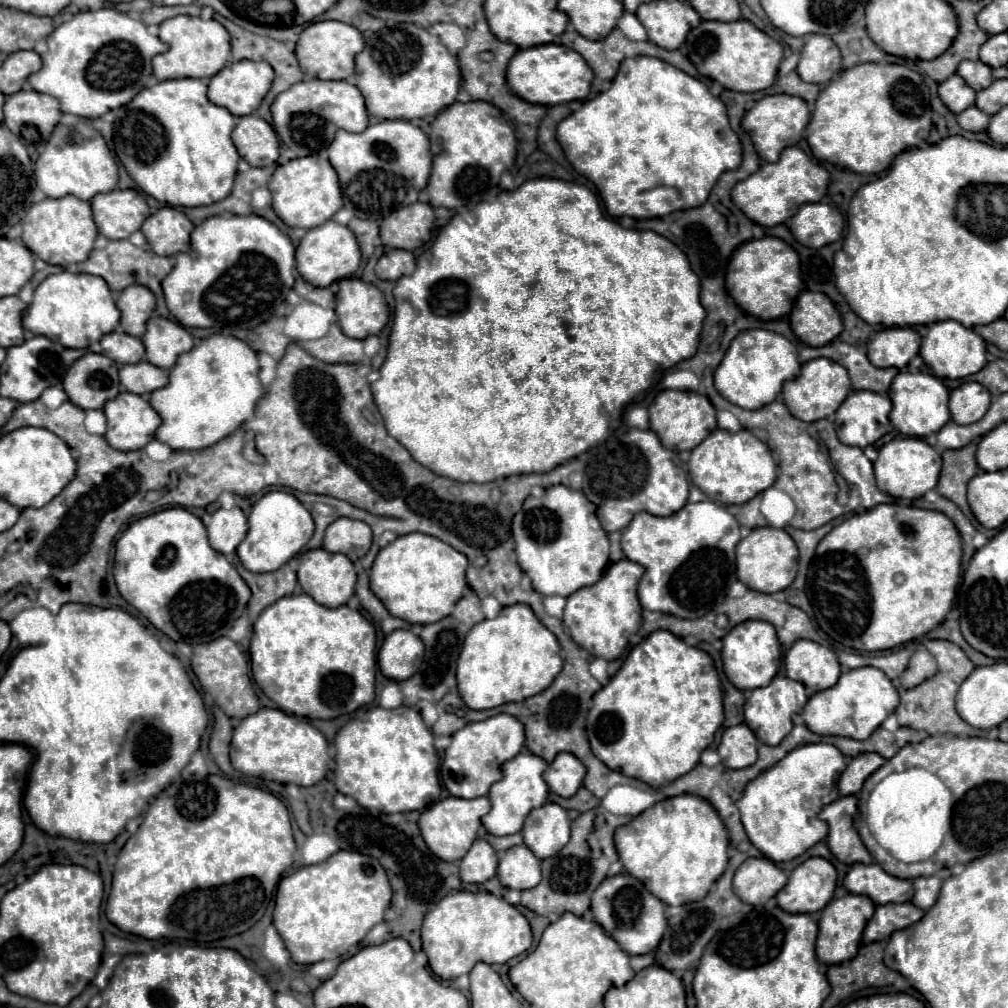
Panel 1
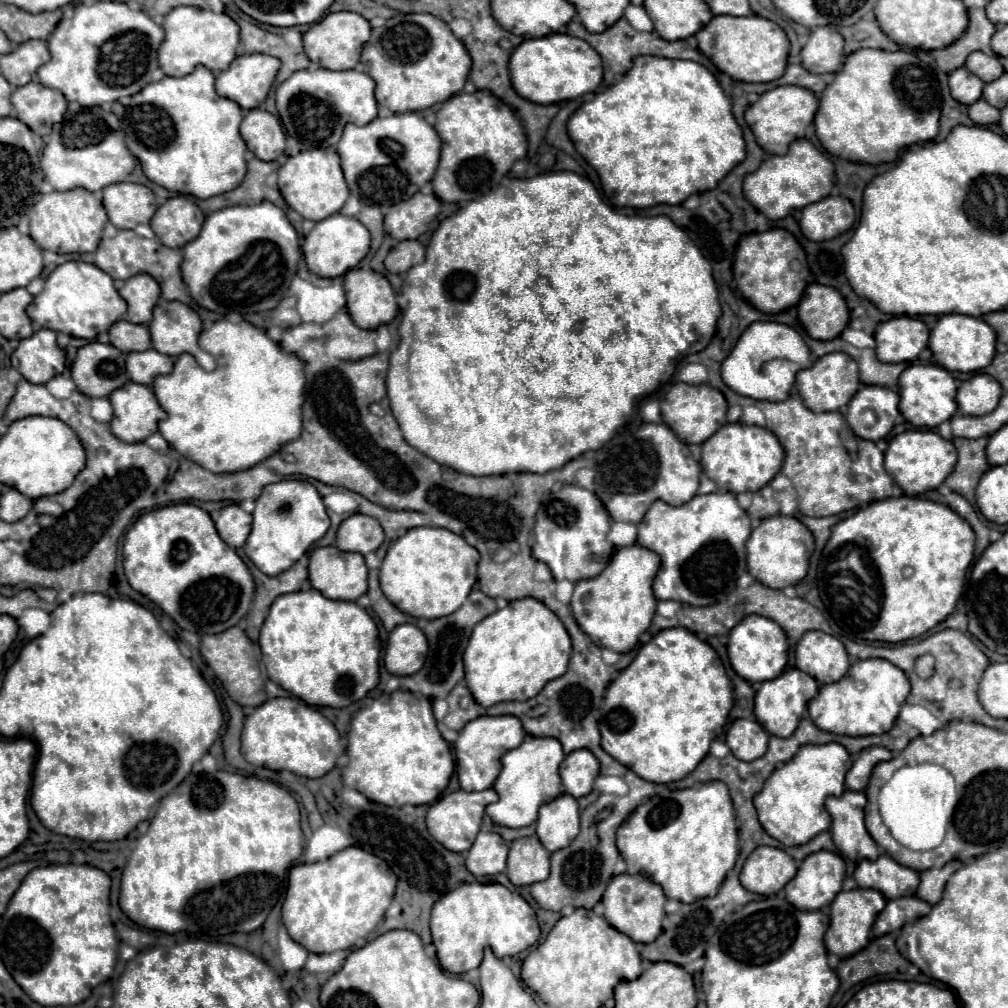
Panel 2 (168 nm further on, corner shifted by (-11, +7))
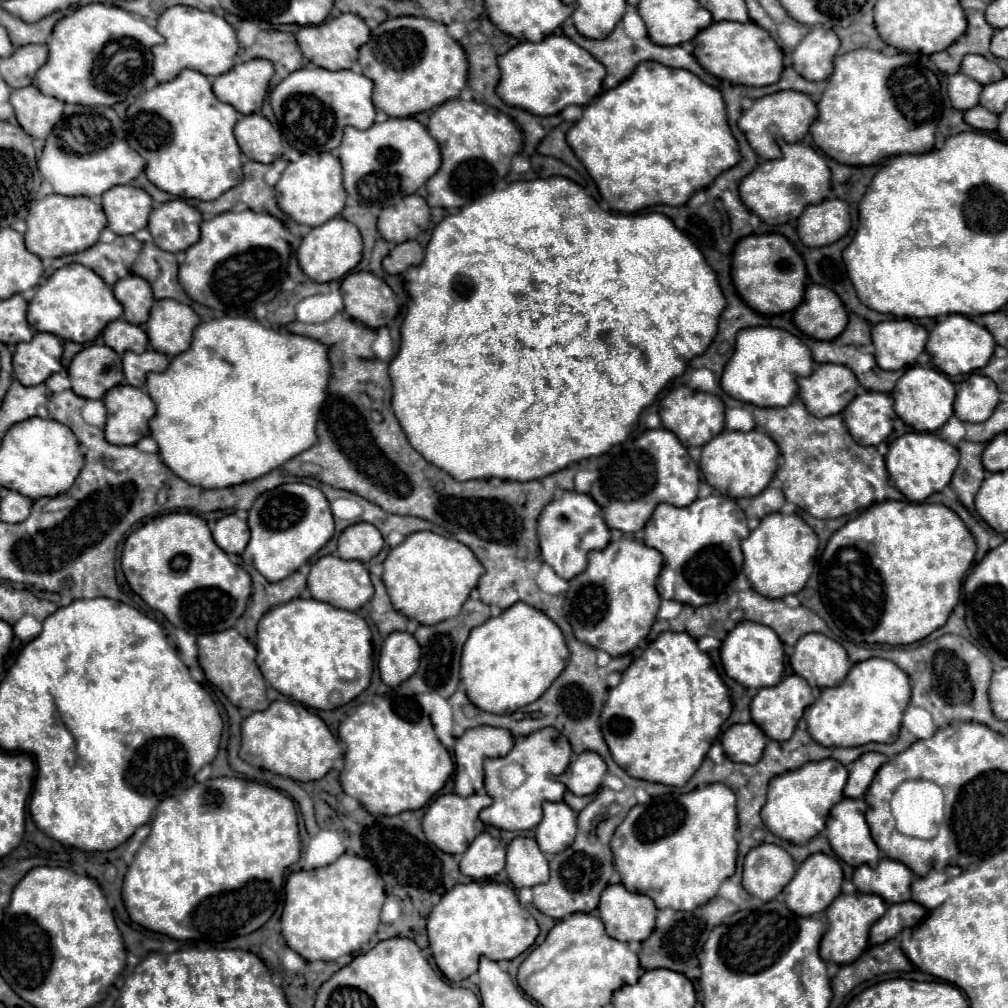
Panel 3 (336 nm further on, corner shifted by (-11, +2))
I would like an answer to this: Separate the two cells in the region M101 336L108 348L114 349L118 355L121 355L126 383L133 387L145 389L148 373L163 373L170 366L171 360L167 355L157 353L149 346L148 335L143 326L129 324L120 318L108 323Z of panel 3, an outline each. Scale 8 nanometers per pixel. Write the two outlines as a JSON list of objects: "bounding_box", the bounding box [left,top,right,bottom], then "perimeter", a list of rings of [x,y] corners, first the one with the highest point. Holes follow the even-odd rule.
[{"bounding_box":[101,318,150,357],"perimeter":[[[123,318],[108,323],[101,336],[105,345],[114,349],[121,357],[126,352],[145,353],[150,348],[145,328],[129,324]]]},{"bounding_box":[122,347,171,389],"perimeter":[[[151,347],[145,353],[126,352],[122,356],[126,383],[133,387],[145,389],[148,373],[163,373],[171,360],[164,353],[157,353]]]}]

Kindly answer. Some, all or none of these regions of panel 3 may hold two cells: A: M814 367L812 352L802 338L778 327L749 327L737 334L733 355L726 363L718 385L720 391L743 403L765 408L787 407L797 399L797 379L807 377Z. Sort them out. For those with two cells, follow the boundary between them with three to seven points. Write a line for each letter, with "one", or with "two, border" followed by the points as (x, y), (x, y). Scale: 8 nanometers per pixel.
A: one

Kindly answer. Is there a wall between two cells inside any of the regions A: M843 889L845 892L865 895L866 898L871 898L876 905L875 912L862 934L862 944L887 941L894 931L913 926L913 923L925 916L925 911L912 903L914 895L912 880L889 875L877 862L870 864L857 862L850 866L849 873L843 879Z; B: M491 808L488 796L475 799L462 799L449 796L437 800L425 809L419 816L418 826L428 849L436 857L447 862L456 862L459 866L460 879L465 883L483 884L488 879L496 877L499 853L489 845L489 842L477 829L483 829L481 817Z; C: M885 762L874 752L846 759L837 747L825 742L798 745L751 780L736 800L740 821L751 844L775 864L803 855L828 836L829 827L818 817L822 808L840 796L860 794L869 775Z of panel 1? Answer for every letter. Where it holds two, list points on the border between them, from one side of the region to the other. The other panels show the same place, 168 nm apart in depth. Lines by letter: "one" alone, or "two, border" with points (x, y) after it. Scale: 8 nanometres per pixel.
A: two, border (911, 902), (886, 902), (883, 905), (876, 906)
B: two, border (479, 835), (464, 855), (456, 862)
C: two, border (849, 759), (837, 780), (837, 790), (840, 795)

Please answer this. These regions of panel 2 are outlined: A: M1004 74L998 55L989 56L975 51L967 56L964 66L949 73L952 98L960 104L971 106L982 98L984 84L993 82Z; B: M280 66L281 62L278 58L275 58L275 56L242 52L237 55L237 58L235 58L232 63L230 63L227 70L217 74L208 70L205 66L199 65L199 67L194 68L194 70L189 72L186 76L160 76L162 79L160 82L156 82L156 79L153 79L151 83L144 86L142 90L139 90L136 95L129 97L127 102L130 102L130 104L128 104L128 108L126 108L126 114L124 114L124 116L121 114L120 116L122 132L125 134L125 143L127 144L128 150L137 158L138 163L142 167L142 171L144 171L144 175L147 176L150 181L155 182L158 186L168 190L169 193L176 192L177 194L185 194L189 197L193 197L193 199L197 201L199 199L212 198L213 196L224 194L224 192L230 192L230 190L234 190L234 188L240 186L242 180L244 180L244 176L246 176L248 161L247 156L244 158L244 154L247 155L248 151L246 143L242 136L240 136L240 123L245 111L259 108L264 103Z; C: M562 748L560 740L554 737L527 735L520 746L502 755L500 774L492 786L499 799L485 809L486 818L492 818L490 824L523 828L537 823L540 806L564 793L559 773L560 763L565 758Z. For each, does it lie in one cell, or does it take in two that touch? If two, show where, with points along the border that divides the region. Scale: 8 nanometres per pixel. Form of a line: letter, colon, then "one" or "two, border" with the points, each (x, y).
A: two, border (963, 66), (974, 73), (985, 82)
B: two, border (216, 74), (214, 77), (215, 91), (223, 97), (232, 99), (244, 111)
C: one

